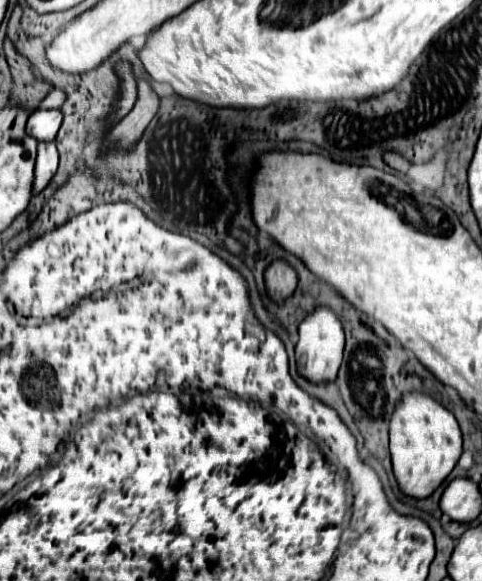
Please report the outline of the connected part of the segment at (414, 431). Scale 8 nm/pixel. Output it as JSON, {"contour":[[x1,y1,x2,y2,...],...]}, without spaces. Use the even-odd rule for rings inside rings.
{"contour":[[405,393,391,417,391,463,399,489,413,497,429,497,453,471,461,457,461,431,451,411,425,393]]}

